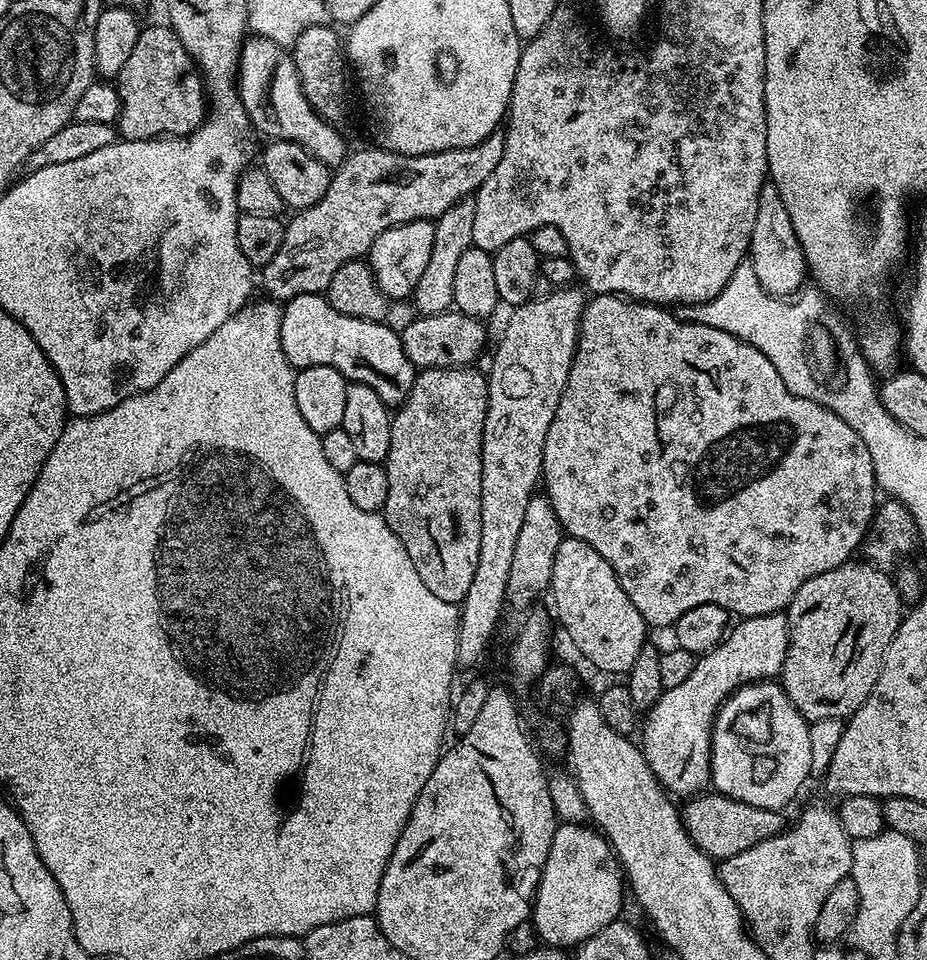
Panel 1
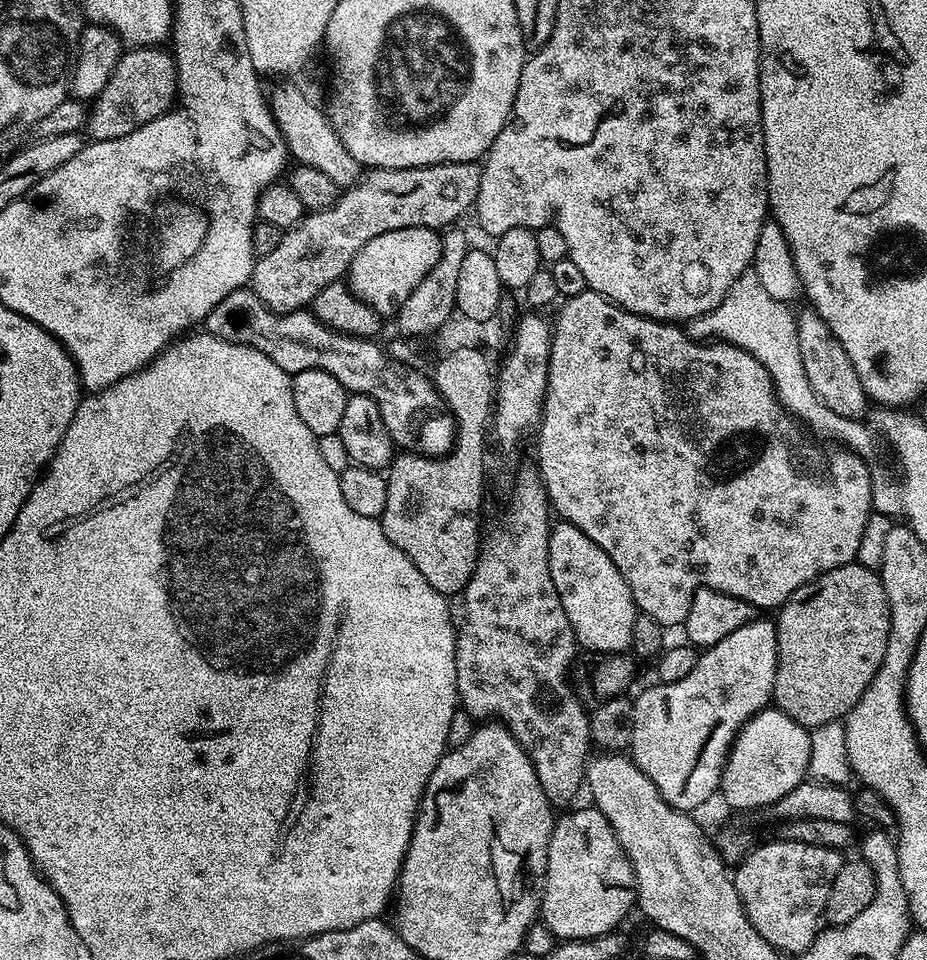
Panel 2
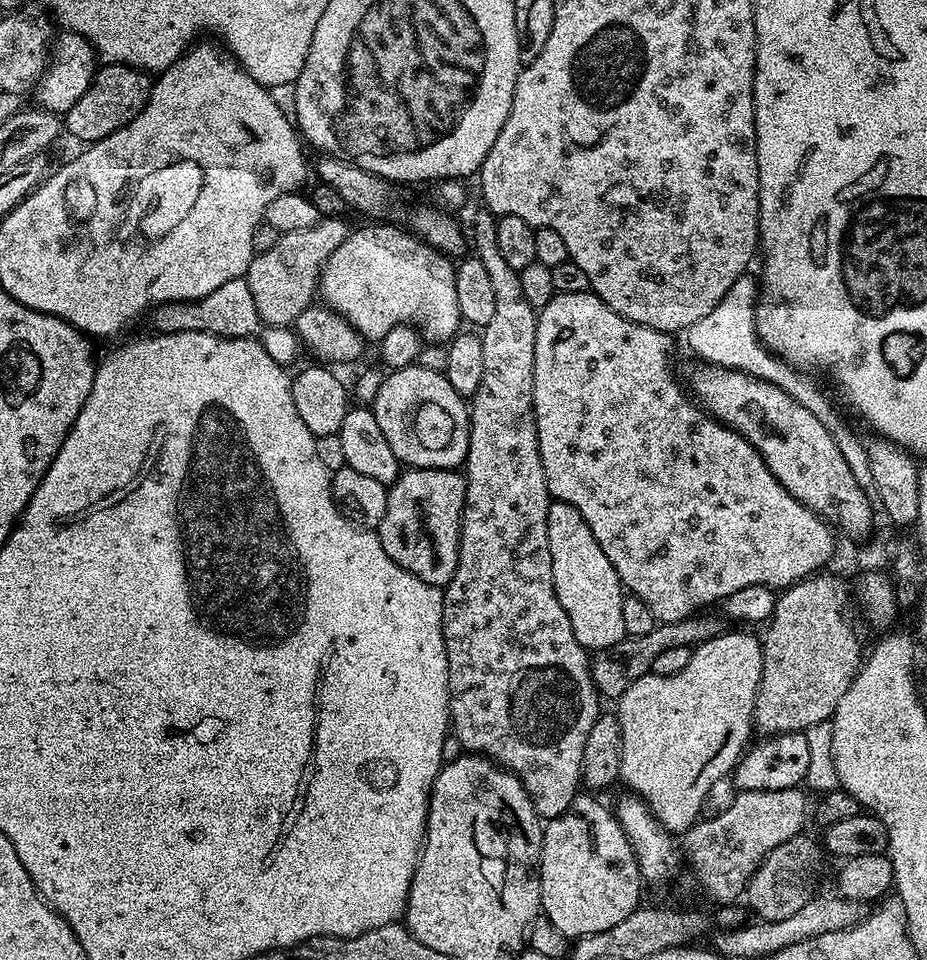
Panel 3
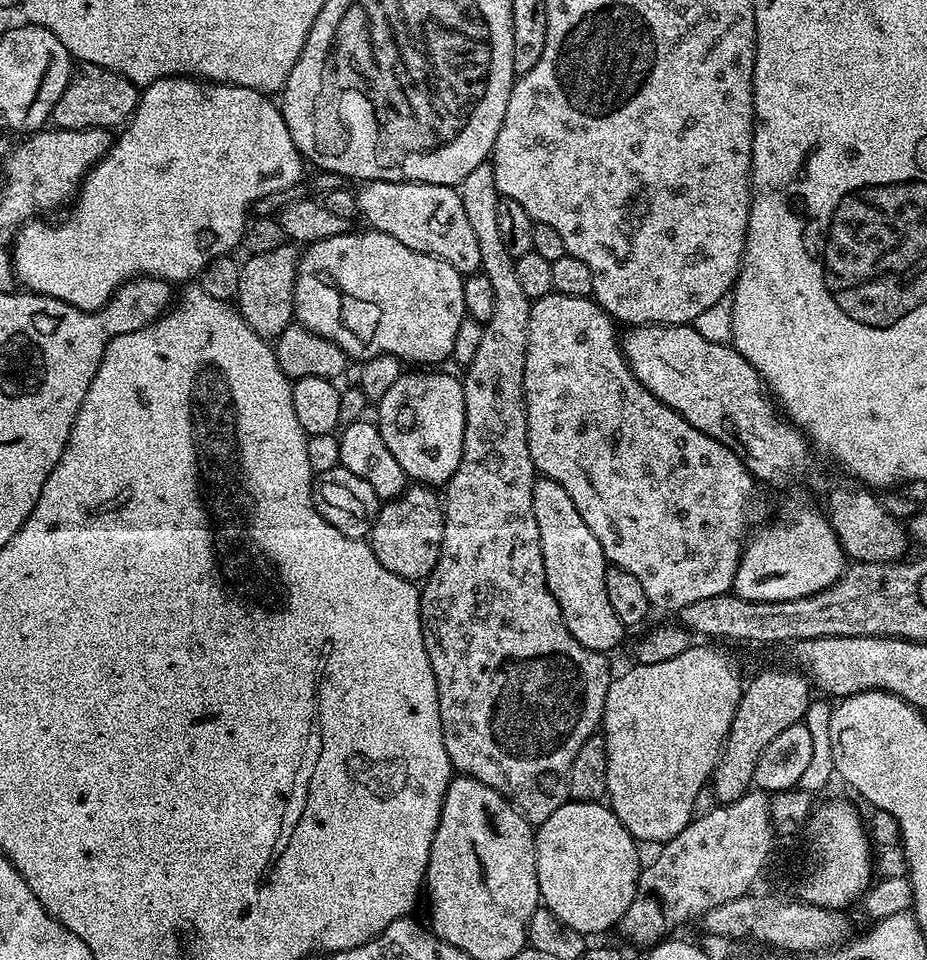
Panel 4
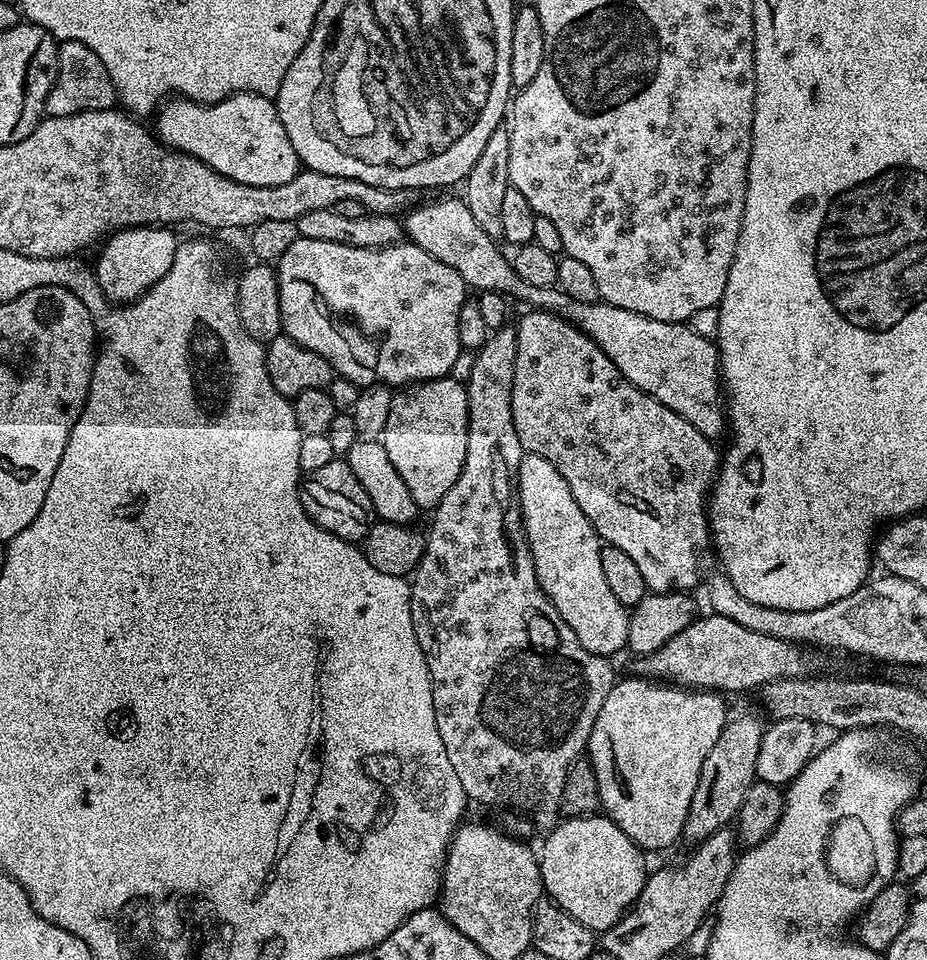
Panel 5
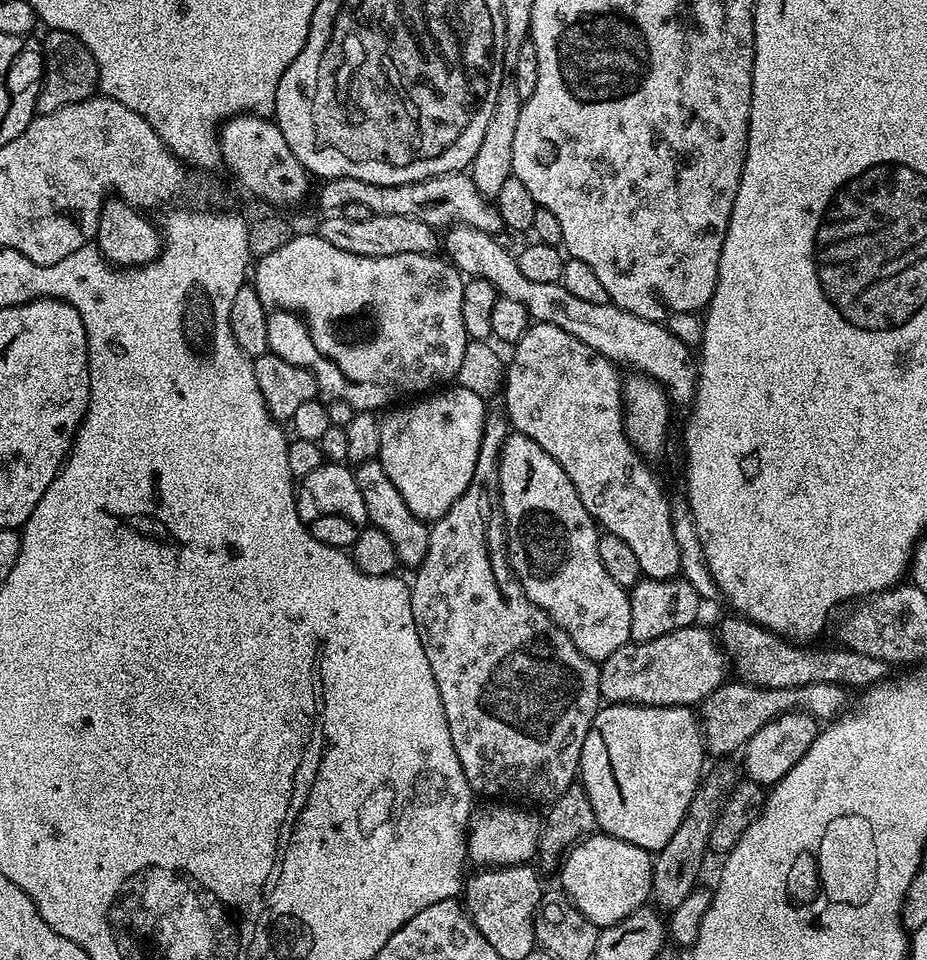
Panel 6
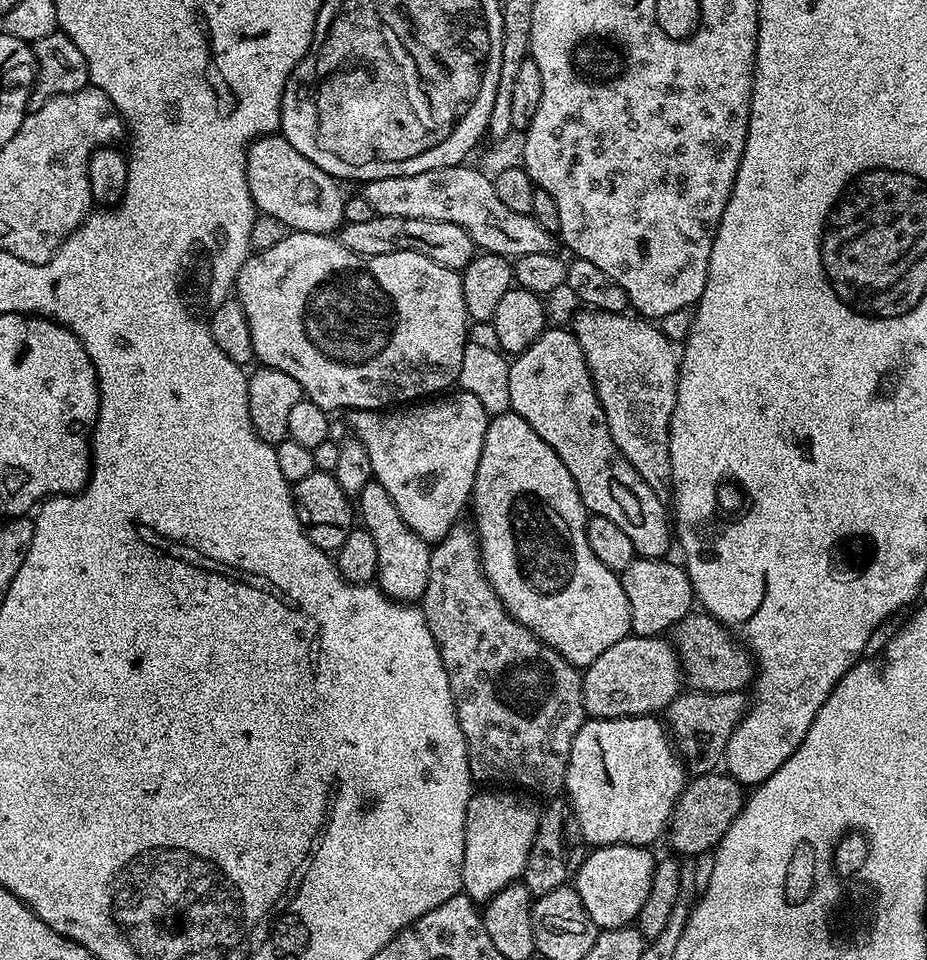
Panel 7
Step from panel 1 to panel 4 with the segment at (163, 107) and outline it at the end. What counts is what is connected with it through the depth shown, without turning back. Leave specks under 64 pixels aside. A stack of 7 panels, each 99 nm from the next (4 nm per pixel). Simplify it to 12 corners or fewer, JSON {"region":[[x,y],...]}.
{"region":[[100,64],[73,71],[51,123],[127,125],[140,92]]}

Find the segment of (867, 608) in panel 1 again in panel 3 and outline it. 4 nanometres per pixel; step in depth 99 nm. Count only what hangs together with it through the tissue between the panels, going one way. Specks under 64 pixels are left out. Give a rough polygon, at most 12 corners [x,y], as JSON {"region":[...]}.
{"region":[[850,584],[775,597],[752,711],[765,737],[831,720],[862,663]]}

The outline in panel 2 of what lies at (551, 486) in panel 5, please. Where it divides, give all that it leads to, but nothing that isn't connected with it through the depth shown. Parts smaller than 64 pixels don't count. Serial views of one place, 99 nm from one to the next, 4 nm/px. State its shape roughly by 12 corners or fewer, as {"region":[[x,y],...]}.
{"region":[[556,522],[550,578],[577,645],[632,647],[626,578],[578,526]]}

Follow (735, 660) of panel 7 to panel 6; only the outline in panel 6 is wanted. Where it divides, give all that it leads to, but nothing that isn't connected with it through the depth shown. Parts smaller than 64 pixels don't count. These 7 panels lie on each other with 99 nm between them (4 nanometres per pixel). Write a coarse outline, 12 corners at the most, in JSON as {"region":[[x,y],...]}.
{"region":[[738,614],[718,643],[743,683],[863,690],[888,662],[801,646]]}

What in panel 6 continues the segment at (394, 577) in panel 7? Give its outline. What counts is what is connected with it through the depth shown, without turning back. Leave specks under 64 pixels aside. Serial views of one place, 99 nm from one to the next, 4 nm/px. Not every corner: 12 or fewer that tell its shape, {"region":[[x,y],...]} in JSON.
{"region":[[379,459],[354,471],[368,524],[396,559],[419,568],[429,525],[406,506]]}

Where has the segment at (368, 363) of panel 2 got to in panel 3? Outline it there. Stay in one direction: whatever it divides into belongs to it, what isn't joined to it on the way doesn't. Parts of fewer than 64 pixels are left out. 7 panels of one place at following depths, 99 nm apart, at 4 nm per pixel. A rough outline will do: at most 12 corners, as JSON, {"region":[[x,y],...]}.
{"region":[[247,279],[160,304],[157,333],[257,335],[274,362],[302,356],[291,327],[262,327]]}

